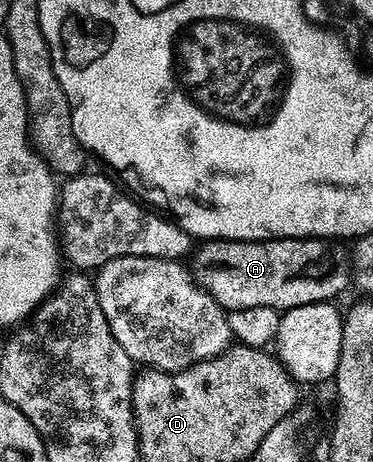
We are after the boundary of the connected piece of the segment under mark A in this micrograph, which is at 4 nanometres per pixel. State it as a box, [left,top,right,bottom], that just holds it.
[190,237,350,311]

